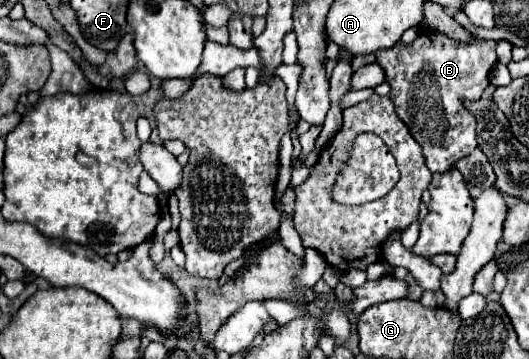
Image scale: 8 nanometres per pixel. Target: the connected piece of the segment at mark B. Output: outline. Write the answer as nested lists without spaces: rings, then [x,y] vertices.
[[[441,31],[419,35],[413,43],[399,41],[391,49],[377,51],[377,63],[385,71],[391,87],[391,101],[399,119],[409,127],[413,139],[421,145],[425,165],[431,173],[449,171],[453,165],[477,147],[475,117],[463,101],[477,101],[489,85],[489,73],[497,63],[495,41],[451,41]]]

